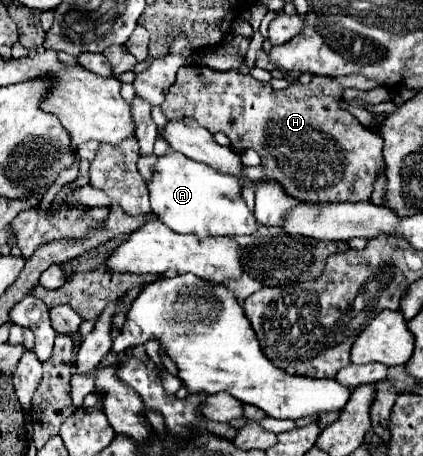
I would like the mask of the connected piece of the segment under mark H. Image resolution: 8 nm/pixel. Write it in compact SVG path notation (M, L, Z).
M182 66L178 70L176 82L166 94L162 102L162 112L168 120L194 118L200 126L208 128L212 134L222 132L230 138L230 144L236 152L244 152L248 148L256 150L266 166L268 174L264 178L278 180L286 192L298 200L308 202L366 202L372 196L374 182L378 174L384 174L386 164L382 156L382 136L376 130L370 130L358 122L348 110L342 110L342 92L346 88L374 88L374 80L366 80L364 76L338 76L324 78L314 76L310 84L294 82L286 90L274 90L270 84L258 82L250 74L242 74L240 70L212 70L208 66Z

